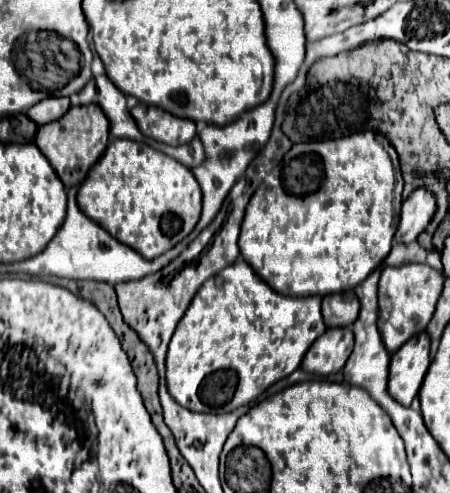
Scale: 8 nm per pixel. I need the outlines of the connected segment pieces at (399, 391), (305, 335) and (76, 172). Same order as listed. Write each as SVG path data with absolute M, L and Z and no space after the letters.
M426 332L410 338L390 360L388 394L402 406L410 406L416 398L424 374L430 366L430 338Z
M236 260L208 278L176 326L166 356L170 396L192 412L226 414L256 400L268 386L292 374L310 344L326 330L320 314L320 296L280 296L244 260Z
M94 104L76 106L76 108L70 108L60 120L40 126L38 132L36 132L34 142L40 148L40 152L48 158L50 166L56 170L56 174L60 176L64 186L66 188L78 186L86 178L88 170L98 162L102 152L106 150L106 144L108 144L108 118Z

